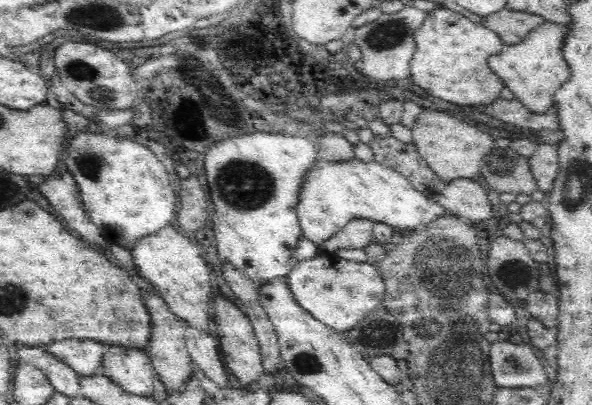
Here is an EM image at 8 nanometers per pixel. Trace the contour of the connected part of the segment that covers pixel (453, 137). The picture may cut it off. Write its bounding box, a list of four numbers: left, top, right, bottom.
[410,110,494,181]

